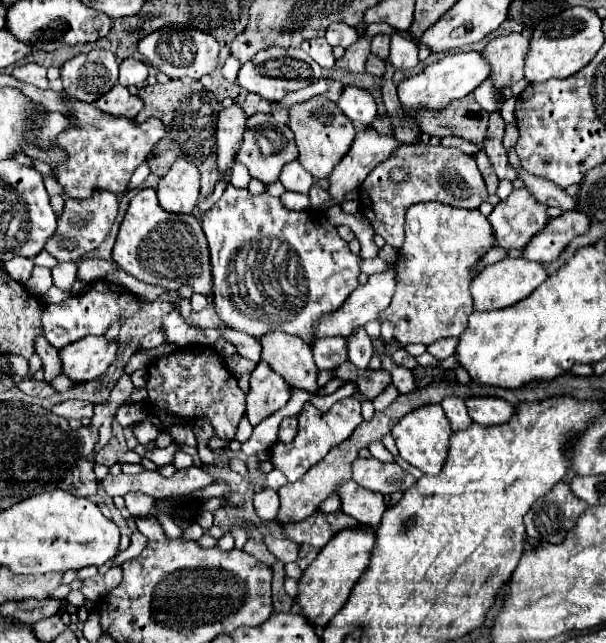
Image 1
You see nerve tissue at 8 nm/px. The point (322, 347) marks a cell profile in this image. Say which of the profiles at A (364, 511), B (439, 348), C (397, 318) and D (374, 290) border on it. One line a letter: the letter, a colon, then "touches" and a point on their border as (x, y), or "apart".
A: apart
B: apart
C: apart
D: touches (331, 336)

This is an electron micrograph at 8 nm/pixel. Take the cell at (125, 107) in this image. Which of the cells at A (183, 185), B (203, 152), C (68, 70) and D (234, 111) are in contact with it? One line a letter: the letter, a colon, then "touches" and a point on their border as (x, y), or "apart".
A: apart
B: touches (142, 105)
C: touches (105, 93)
D: apart

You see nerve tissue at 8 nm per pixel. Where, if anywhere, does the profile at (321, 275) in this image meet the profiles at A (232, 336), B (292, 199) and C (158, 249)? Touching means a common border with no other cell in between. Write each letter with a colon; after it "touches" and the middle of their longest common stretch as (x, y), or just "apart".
A: touches (240, 330)
B: touches (292, 209)
C: touches (209, 257)

